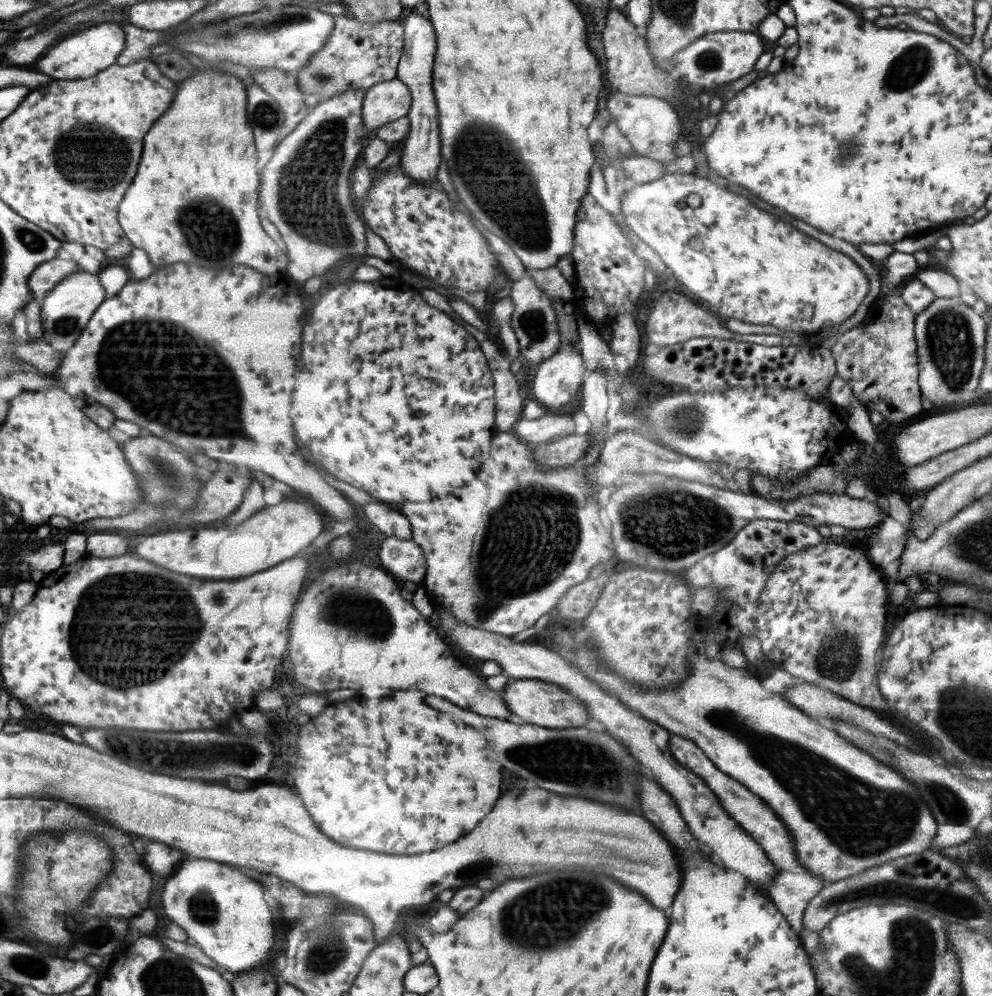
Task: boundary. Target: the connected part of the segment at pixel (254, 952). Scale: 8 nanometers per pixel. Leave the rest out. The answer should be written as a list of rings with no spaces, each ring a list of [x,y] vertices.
[[[184,858],[176,866],[176,870],[164,884],[164,890],[160,894],[160,904],[164,914],[174,923],[180,926],[186,934],[194,940],[200,950],[206,953],[220,969],[227,971],[228,977],[239,975],[260,967],[268,967],[276,975],[276,960],[280,956],[281,947],[274,937],[274,914],[270,906],[264,900],[265,890],[254,879],[244,875],[231,865],[225,865],[213,860]]]

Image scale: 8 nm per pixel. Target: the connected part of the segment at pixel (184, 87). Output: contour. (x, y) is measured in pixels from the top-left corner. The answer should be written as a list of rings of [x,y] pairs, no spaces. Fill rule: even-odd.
[[[196,68],[194,78],[186,78],[180,86],[178,92],[174,96],[174,104],[170,103],[167,108],[154,122],[154,126],[148,130],[143,141],[143,153],[137,168],[136,176],[133,178],[130,188],[124,194],[122,201],[118,207],[118,220],[126,233],[128,240],[136,248],[141,248],[147,252],[150,262],[160,268],[166,264],[174,264],[174,262],[194,262],[202,268],[226,268],[226,264],[250,264],[254,270],[258,270],[260,274],[272,276],[278,270],[286,271],[289,258],[287,252],[284,251],[283,244],[276,242],[262,230],[260,226],[260,218],[258,218],[258,170],[256,162],[258,162],[257,148],[254,142],[253,131],[250,124],[246,122],[247,118],[247,102],[246,102],[246,84],[240,82],[238,78],[220,72],[220,70],[199,70]]]

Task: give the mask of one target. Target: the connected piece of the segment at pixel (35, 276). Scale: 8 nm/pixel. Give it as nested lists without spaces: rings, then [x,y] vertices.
[[[56,257],[43,262],[32,271],[29,278],[31,299],[38,302],[41,306],[44,302],[45,295],[65,276],[76,271],[82,271],[82,268],[72,259],[64,260]]]

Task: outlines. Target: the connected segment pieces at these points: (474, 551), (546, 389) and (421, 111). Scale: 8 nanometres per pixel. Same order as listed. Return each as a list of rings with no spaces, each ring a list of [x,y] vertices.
[[[627,427],[626,429],[617,429],[612,433],[610,438],[604,441],[602,452],[598,456],[598,462],[594,463],[590,468],[585,465],[582,460],[577,460],[576,463],[569,467],[548,468],[537,463],[535,459],[535,451],[532,445],[523,444],[512,432],[496,432],[491,440],[491,447],[486,460],[482,463],[476,478],[468,485],[458,487],[452,493],[442,497],[441,499],[432,499],[428,502],[402,503],[400,512],[411,522],[412,525],[412,541],[420,545],[424,560],[426,560],[426,575],[422,583],[428,596],[434,606],[439,606],[448,611],[455,619],[463,622],[465,625],[484,629],[488,632],[504,635],[513,638],[518,632],[526,628],[530,628],[544,614],[552,614],[556,605],[560,603],[560,599],[568,592],[569,588],[584,582],[588,579],[590,571],[597,564],[608,563],[610,566],[615,562],[614,544],[609,529],[606,530],[602,520],[600,520],[599,504],[594,496],[595,492],[603,486],[610,486],[620,482],[621,479],[635,474],[666,474],[668,477],[677,477],[690,482],[697,482],[707,485],[714,485],[712,476],[718,474],[725,464],[716,464],[715,462],[704,462],[690,458],[685,454],[672,452],[672,449],[666,450],[660,444],[647,439],[637,428]]]
[[[561,344],[556,354],[543,360],[538,365],[537,372],[533,378],[534,386],[532,386],[534,400],[523,406],[524,412],[521,414],[522,418],[536,420],[549,413],[558,412],[560,414],[560,406],[566,406],[567,402],[570,402],[570,399],[581,388],[582,380],[580,378],[582,378],[585,369],[585,362],[579,346]]]
[[[415,8],[404,21],[403,31],[403,51],[397,69],[397,78],[410,90],[411,107],[407,114],[410,131],[400,150],[399,164],[406,176],[425,184],[425,182],[435,180],[441,154],[439,119],[436,118],[437,102],[432,86],[436,34],[434,34],[432,24],[424,16],[416,13]]]

